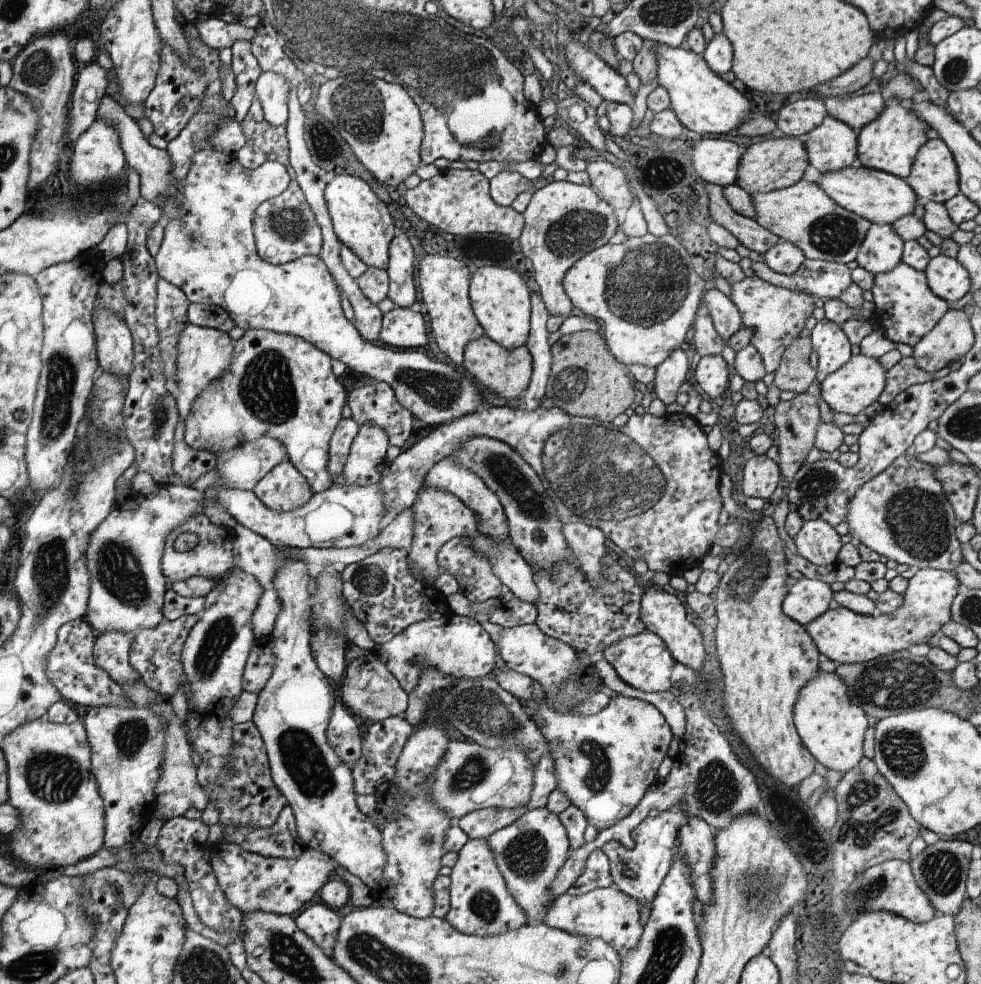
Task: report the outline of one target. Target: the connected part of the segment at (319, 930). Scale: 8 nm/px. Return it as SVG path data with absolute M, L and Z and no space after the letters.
M312 904L295 919L298 928L309 935L330 958L338 944L342 920L343 918L326 904Z

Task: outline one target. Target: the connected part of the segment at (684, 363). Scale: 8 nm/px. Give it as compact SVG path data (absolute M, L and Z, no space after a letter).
M680 347L655 369L655 391L665 404L674 402L690 368L690 354Z

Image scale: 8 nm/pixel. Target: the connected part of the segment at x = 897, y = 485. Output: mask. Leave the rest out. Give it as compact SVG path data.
M911 454L899 456L884 472L865 482L852 497L846 522L853 542L862 543L880 556L896 560L898 564L918 566L920 569L942 569L955 573L964 562L956 527L960 524L955 517L953 506L946 498L940 481L933 475L931 464L923 463Z

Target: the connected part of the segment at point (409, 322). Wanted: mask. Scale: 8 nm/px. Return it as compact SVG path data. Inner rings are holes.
M417 307L394 308L383 314L379 340L396 348L424 348L428 342L426 322Z

